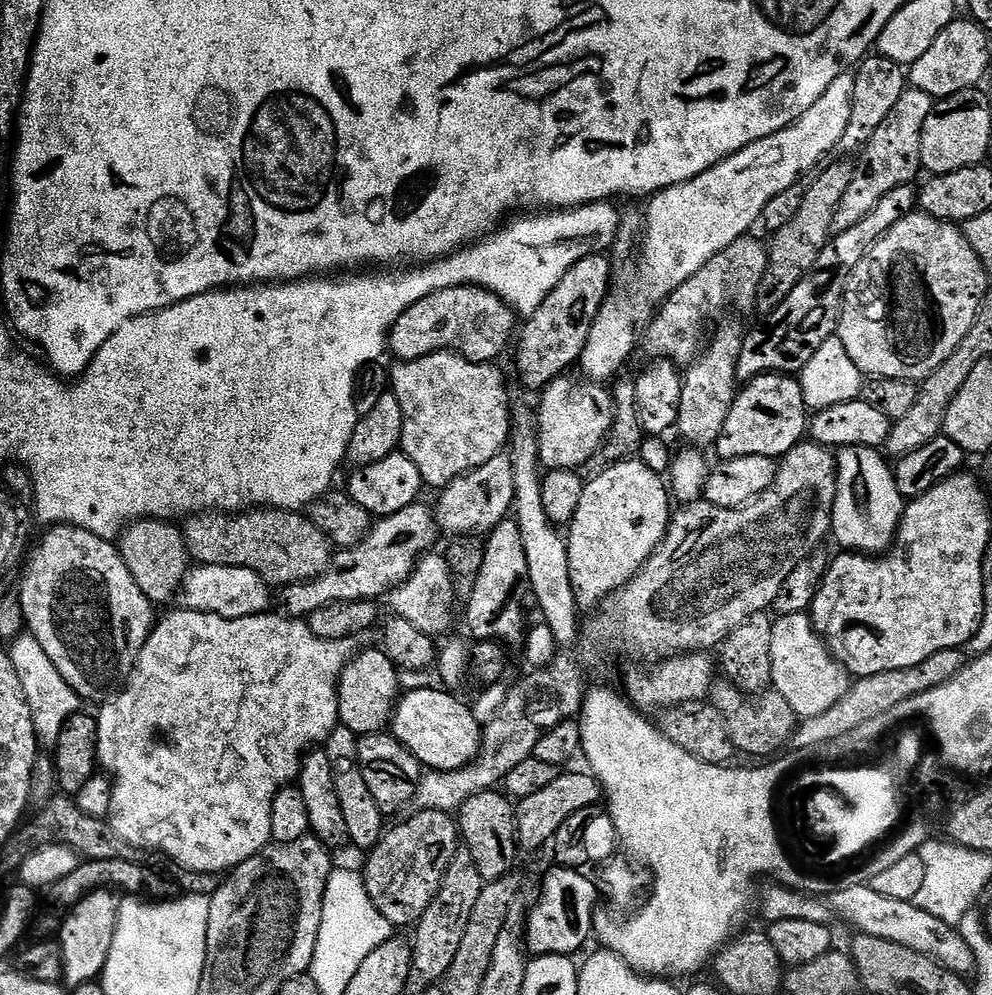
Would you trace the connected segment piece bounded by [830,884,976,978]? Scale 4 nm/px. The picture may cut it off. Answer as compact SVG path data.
M859 884L849 889L836 888L831 896L831 911L836 916L840 915L844 920L852 920L857 933L874 938L886 938L898 946L918 950L922 954L934 958L942 967L958 973L959 976L968 978L975 973L974 954L970 954L970 946L966 946L959 931L953 925L942 922L940 918L926 914L926 910L922 910L915 902L886 898L867 884Z

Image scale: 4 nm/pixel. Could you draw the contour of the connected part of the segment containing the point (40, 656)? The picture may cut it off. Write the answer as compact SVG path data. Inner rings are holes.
M21 634L15 638L8 650L15 673L22 682L23 692L30 702L31 716L34 718L36 736L41 745L54 748L66 722L72 715L81 711L82 701L75 690L62 678L58 668L47 657L38 640L30 634Z

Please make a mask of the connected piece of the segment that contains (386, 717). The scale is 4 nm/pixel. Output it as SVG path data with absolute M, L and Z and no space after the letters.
M379 647L368 648L363 652L364 649L344 669L344 677L340 679L340 693L338 694L340 724L354 730L354 734L358 737L384 732L391 725L392 717L396 714L396 705L402 695L402 687L400 688L402 673L394 666L394 662L390 662L388 655Z

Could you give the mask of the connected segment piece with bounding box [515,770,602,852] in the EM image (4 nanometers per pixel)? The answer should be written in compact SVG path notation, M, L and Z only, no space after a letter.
M572 770L561 771L560 776L550 782L550 786L546 786L546 790L538 790L538 794L530 794L530 798L519 801L515 805L516 809L516 839L519 847L524 848L528 852L536 852L540 847L551 845L552 840L558 834L562 822L566 822L566 818L571 818L574 814L578 814L578 810L586 810L587 808L596 808L602 800L602 789L600 781L592 775L591 771L584 772L568 772Z

